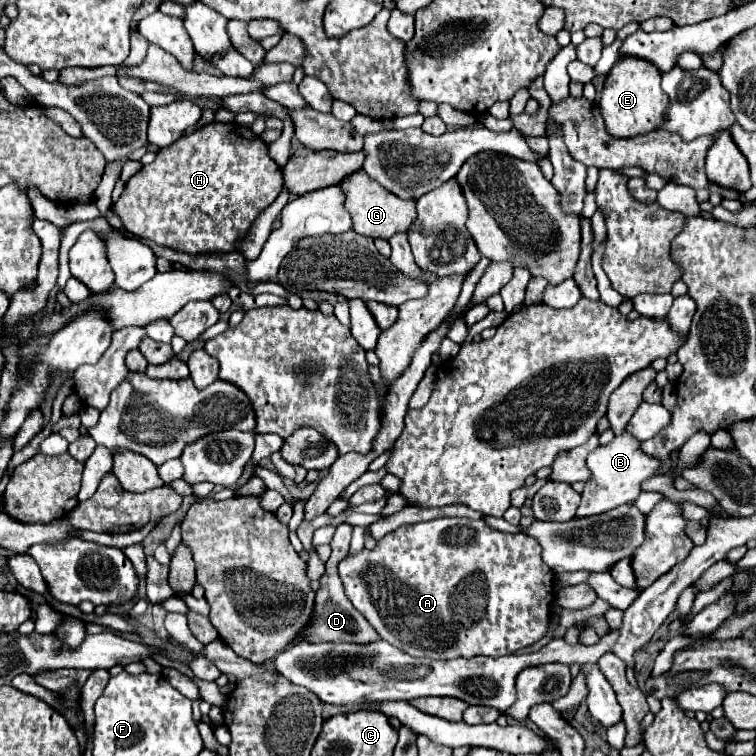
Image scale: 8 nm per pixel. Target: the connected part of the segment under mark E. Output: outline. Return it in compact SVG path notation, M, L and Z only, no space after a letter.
M639 58L619 60L605 78L599 110L605 120L605 128L613 138L635 138L653 132L665 124L669 108L669 96L661 90L661 74L651 62Z

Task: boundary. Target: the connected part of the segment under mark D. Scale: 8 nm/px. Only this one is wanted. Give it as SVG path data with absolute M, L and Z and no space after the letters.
M341 524L335 530L335 536L331 540L331 558L327 560L327 572L321 578L321 588L317 590L317 600L315 600L315 616L311 626L303 632L303 640L307 642L359 642L359 644L367 644L367 640L377 640L377 632L373 630L373 626L363 618L361 612L357 612L353 608L353 604L349 602L349 598L345 596L343 584L339 580L337 574L337 564L347 556L349 552L349 542L351 542L351 534L353 534L353 526L351 524Z

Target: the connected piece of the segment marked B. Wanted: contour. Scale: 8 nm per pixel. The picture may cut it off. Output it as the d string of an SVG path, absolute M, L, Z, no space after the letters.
M623 432L621 436L615 436L607 446L597 446L587 456L587 468L591 472L591 478L585 482L585 490L581 492L583 500L577 510L577 516L601 514L621 504L637 500L637 496L641 494L641 482L649 476L655 476L659 464L657 460L641 452L639 440L633 440L631 436L627 436L627 432Z

